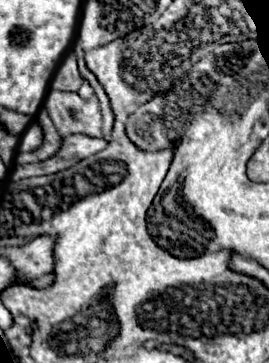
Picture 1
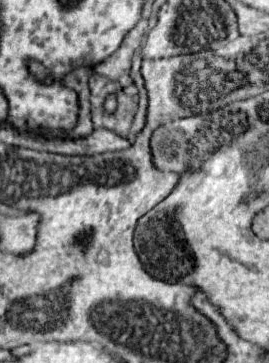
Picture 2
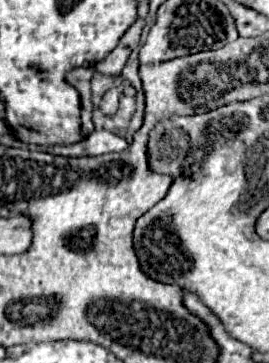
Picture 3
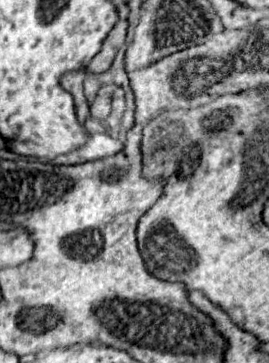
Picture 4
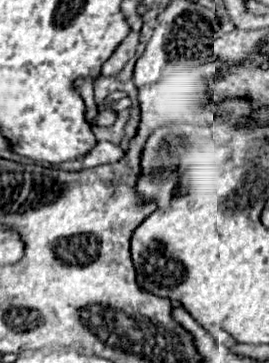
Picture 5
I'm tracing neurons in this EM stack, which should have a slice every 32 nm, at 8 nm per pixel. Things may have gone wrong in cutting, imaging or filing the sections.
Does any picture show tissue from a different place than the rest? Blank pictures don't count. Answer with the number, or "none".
none

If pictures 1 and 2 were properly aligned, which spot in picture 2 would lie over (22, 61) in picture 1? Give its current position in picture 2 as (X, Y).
(65, 18)

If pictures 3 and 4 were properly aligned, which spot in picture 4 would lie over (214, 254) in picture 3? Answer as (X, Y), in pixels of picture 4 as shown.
(220, 246)

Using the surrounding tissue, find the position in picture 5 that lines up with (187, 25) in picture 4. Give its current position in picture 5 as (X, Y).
(202, 40)

